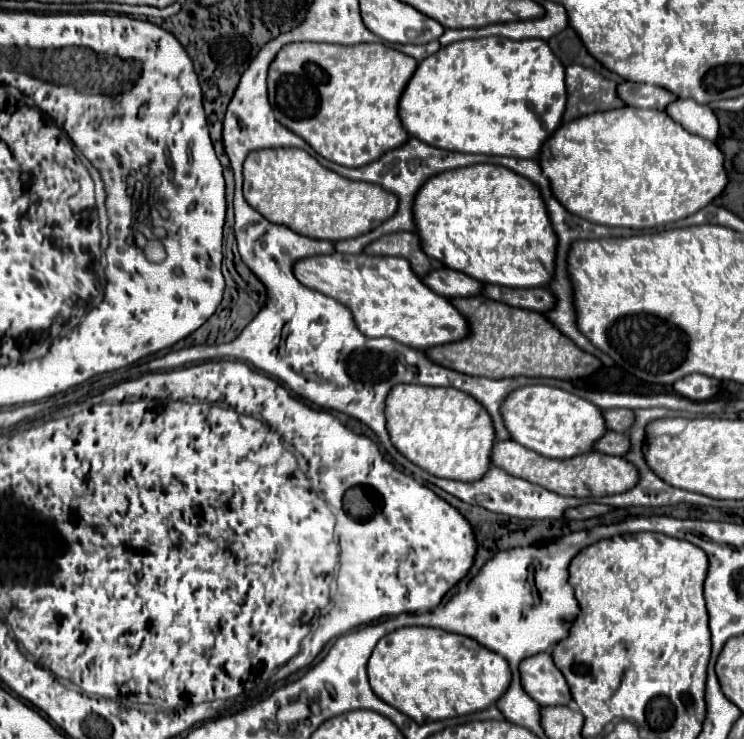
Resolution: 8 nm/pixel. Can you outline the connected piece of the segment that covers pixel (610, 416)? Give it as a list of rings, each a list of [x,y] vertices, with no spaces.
[[[608,408],[602,412],[604,412],[604,420],[608,424],[608,430],[614,430],[614,432],[624,434],[624,432],[628,432],[628,428],[634,422],[634,412],[626,410],[626,408]]]

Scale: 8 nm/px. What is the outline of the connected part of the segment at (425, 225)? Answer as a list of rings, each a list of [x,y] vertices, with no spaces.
[[[474,164],[428,178],[414,196],[412,216],[430,258],[484,284],[548,286],[554,276],[556,234],[538,188],[496,164]]]

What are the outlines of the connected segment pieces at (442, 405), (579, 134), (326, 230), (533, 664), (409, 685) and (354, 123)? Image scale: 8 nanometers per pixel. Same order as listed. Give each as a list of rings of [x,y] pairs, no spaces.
[[[396,384],[388,394],[384,414],[396,450],[428,474],[472,482],[488,470],[494,428],[488,412],[466,392],[422,384]]]
[[[630,106],[560,124],[552,138],[542,144],[538,164],[552,184],[552,194],[568,212],[604,226],[652,228],[686,218],[712,202],[728,184],[724,154],[714,142],[686,132],[666,112]]]
[[[266,148],[250,152],[244,162],[244,198],[268,222],[284,224],[302,236],[330,242],[366,234],[388,220],[398,208],[398,198],[384,188],[370,182],[354,182],[340,174],[334,174],[320,166],[308,152],[296,148]]]
[[[548,652],[528,656],[528,660],[520,662],[520,680],[526,694],[540,706],[560,706],[572,702],[568,684]]]
[[[424,626],[400,628],[384,636],[376,644],[366,672],[374,694],[416,722],[480,712],[496,704],[510,686],[508,662],[500,654],[468,636]]]
[[[292,42],[280,48],[268,68],[268,100],[276,120],[304,138],[316,154],[342,166],[362,166],[378,160],[384,152],[398,148],[408,138],[398,118],[398,100],[418,62],[384,44],[332,46],[314,42]]]

